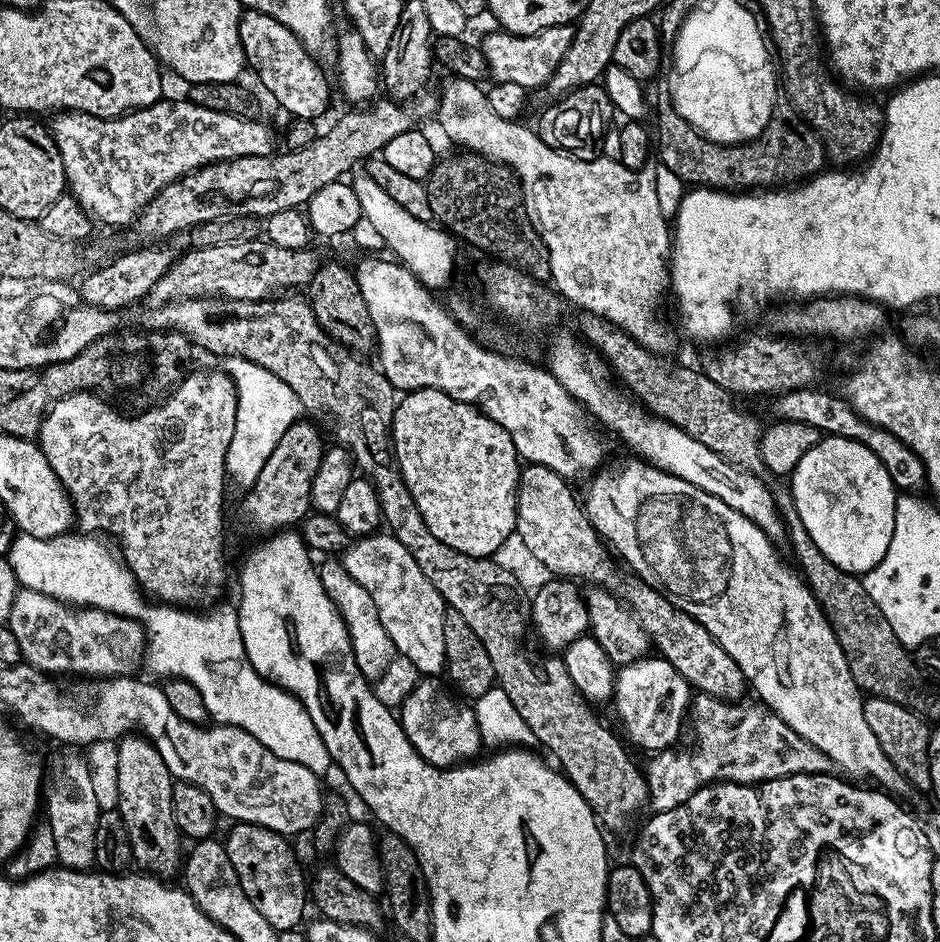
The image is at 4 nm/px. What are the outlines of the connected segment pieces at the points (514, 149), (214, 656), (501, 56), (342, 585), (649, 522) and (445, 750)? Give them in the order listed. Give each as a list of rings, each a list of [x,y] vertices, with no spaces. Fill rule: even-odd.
[[[459,78],[449,79],[449,84],[440,92],[440,105],[436,108],[436,116],[440,119],[440,128],[453,140],[456,144],[461,144],[461,149],[467,150],[469,153],[484,157],[485,160],[492,160],[495,164],[505,164],[514,175],[520,186],[520,194],[524,197],[524,209],[530,218],[530,222],[534,226],[534,230],[542,238],[542,242],[546,246],[546,250],[550,254],[550,274],[552,275],[550,284],[553,289],[565,301],[568,300],[576,308],[581,308],[587,315],[592,318],[599,318],[607,322],[611,327],[620,328],[621,331],[632,337],[637,344],[645,348],[653,356],[661,358],[667,357],[667,352],[676,344],[676,336],[660,321],[660,312],[656,307],[660,304],[664,292],[670,288],[670,249],[672,246],[671,235],[665,234],[664,228],[660,225],[660,215],[663,214],[664,208],[659,204],[660,192],[656,189],[656,172],[652,166],[645,166],[634,169],[621,165],[619,159],[598,158],[592,156],[589,158],[575,157],[567,152],[560,152],[557,148],[546,146],[546,142],[542,142],[539,131],[527,128],[526,125],[520,124],[516,120],[507,120],[506,118],[498,118],[498,114],[494,114],[494,110],[490,107],[488,94],[477,81],[462,80]]]
[[[25,532],[13,536],[6,559],[16,576],[17,585],[20,588],[38,590],[64,604],[97,608],[103,612],[113,612],[116,616],[129,616],[131,620],[139,620],[144,626],[146,641],[143,663],[146,668],[148,664],[149,670],[154,675],[160,676],[156,678],[185,680],[198,686],[198,694],[202,694],[202,702],[206,702],[208,715],[216,724],[228,724],[231,728],[241,728],[254,738],[258,738],[262,746],[278,754],[278,758],[298,762],[306,766],[306,770],[310,770],[315,776],[327,777],[328,768],[333,767],[333,762],[318,730],[314,730],[314,722],[310,722],[310,714],[306,714],[302,702],[298,702],[296,696],[287,692],[285,688],[278,687],[277,684],[268,683],[257,674],[254,666],[250,666],[246,658],[246,646],[242,642],[240,613],[233,605],[231,608],[230,605],[224,604],[225,602],[217,603],[205,611],[208,612],[205,616],[199,616],[196,613],[199,611],[185,610],[183,607],[170,604],[157,603],[153,606],[146,599],[145,593],[140,591],[140,586],[132,577],[132,571],[128,569],[128,565],[122,562],[121,557],[113,549],[113,553],[108,549],[107,539],[96,534],[72,535],[54,536],[51,540],[34,538]]]
[[[559,24],[529,36],[513,36],[503,30],[495,31],[478,44],[488,67],[488,76],[498,84],[514,82],[529,90],[540,90],[547,84],[550,74],[554,74],[558,62],[562,62],[562,54],[566,54],[566,46],[570,46],[574,28],[572,24]]]
[[[328,558],[325,560],[328,561],[324,565],[321,563],[318,568],[322,586],[326,590],[330,602],[334,602],[334,606],[346,626],[350,636],[350,646],[354,650],[354,662],[358,666],[358,670],[369,682],[375,682],[378,678],[382,678],[386,666],[390,666],[390,662],[398,654],[394,642],[390,642],[390,634],[386,634],[386,626],[382,626],[382,618],[378,618],[378,606],[374,606],[374,598],[370,598],[366,586],[358,586],[358,582],[354,582],[354,578],[350,578],[350,574],[344,569],[343,563],[339,559]]]
[[[631,459],[622,466],[601,469],[596,474],[598,476],[589,484],[586,496],[582,498],[582,507],[587,514],[587,518],[596,532],[599,533],[601,539],[604,539],[605,543],[618,556],[619,554],[622,556],[623,560],[635,571],[633,573],[643,580],[645,584],[658,590],[678,610],[690,614],[690,618],[694,618],[702,626],[706,626],[706,630],[720,643],[722,650],[726,650],[726,654],[730,654],[730,658],[734,658],[734,662],[738,662],[738,670],[742,670],[751,691],[753,688],[760,695],[757,696],[759,703],[766,708],[772,709],[774,714],[778,714],[778,718],[782,718],[782,722],[786,722],[786,726],[790,726],[790,730],[794,730],[794,734],[806,738],[806,742],[810,742],[810,746],[818,746],[818,750],[822,750],[822,754],[826,754],[826,758],[830,758],[837,769],[841,768],[841,770],[839,769],[841,773],[849,772],[849,774],[844,773],[849,777],[869,776],[870,779],[877,780],[877,782],[872,782],[892,794],[909,791],[908,781],[896,769],[894,762],[890,762],[890,758],[886,758],[882,746],[878,746],[878,738],[874,738],[874,730],[870,730],[869,724],[866,723],[864,717],[865,697],[862,695],[860,687],[854,682],[854,674],[850,670],[848,659],[842,650],[840,638],[837,636],[835,628],[828,620],[820,603],[816,601],[816,595],[812,593],[803,579],[791,567],[788,569],[780,561],[780,556],[776,553],[777,545],[769,540],[764,531],[754,525],[754,522],[751,522],[745,515],[739,514],[726,502],[722,502],[720,498],[706,494],[704,490],[694,486],[689,480],[670,475],[643,459]]]
[[[423,677],[401,704],[398,719],[407,740],[424,761],[436,768],[457,767],[471,761],[479,755],[478,750],[481,751],[476,712],[471,705],[446,695],[440,682],[437,677]]]

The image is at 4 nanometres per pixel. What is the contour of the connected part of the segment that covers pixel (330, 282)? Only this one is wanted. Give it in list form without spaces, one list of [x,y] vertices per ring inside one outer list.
[[[321,263],[314,278],[306,285],[306,299],[314,310],[318,326],[331,340],[337,340],[344,348],[357,354],[368,354],[368,351],[371,353],[375,349],[376,331],[370,322],[370,312],[366,310],[366,302],[358,290],[358,282],[351,267]]]

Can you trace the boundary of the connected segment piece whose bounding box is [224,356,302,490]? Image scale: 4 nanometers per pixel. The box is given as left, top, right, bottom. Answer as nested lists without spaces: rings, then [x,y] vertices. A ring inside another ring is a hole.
[[[237,356],[227,361],[226,375],[236,387],[236,424],[232,427],[232,437],[228,453],[224,459],[227,475],[240,490],[247,490],[262,474],[262,466],[266,466],[266,458],[274,454],[274,446],[278,446],[278,438],[290,430],[292,424],[301,419],[302,409],[298,394],[282,382],[270,370],[258,366],[249,360]]]

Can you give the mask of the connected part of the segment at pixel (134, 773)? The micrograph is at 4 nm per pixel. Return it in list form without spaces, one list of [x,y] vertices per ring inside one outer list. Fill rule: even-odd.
[[[129,734],[115,745],[116,748],[116,796],[120,799],[118,811],[130,830],[132,859],[141,864],[145,873],[169,878],[181,871],[182,837],[176,829],[172,809],[174,778],[162,762],[162,754],[142,734]],[[117,747],[117,748],[116,748]]]

